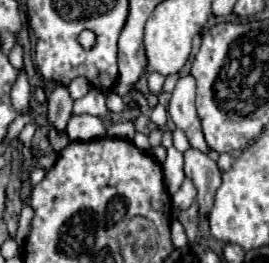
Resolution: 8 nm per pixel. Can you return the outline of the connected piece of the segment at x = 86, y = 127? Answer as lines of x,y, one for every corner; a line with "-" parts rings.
80,114
80,116
70,116
66,134
70,140
92,140
92,138
106,136
106,128
100,118

